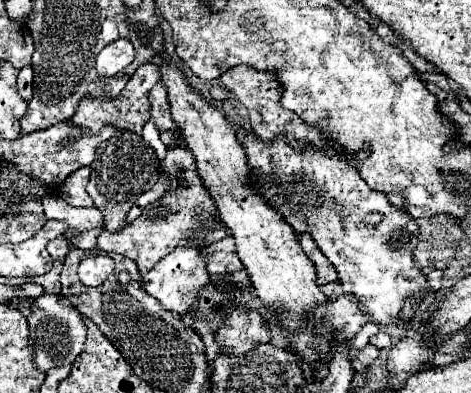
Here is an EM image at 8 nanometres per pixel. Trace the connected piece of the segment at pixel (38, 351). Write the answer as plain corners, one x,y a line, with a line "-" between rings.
45,293
45,297
39,297
33,301
33,313
29,315
29,345
33,351
33,363
41,373
49,373
55,367
71,365
77,355
83,351
85,345
85,325
81,321
79,311
63,299
63,295
51,295

